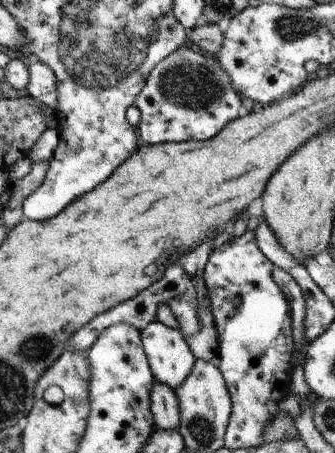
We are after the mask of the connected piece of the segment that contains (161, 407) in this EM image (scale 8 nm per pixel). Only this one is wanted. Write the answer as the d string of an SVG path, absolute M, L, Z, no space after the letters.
M155 382L152 388L152 414L155 417L155 429L179 429L179 403L174 389L167 384Z

